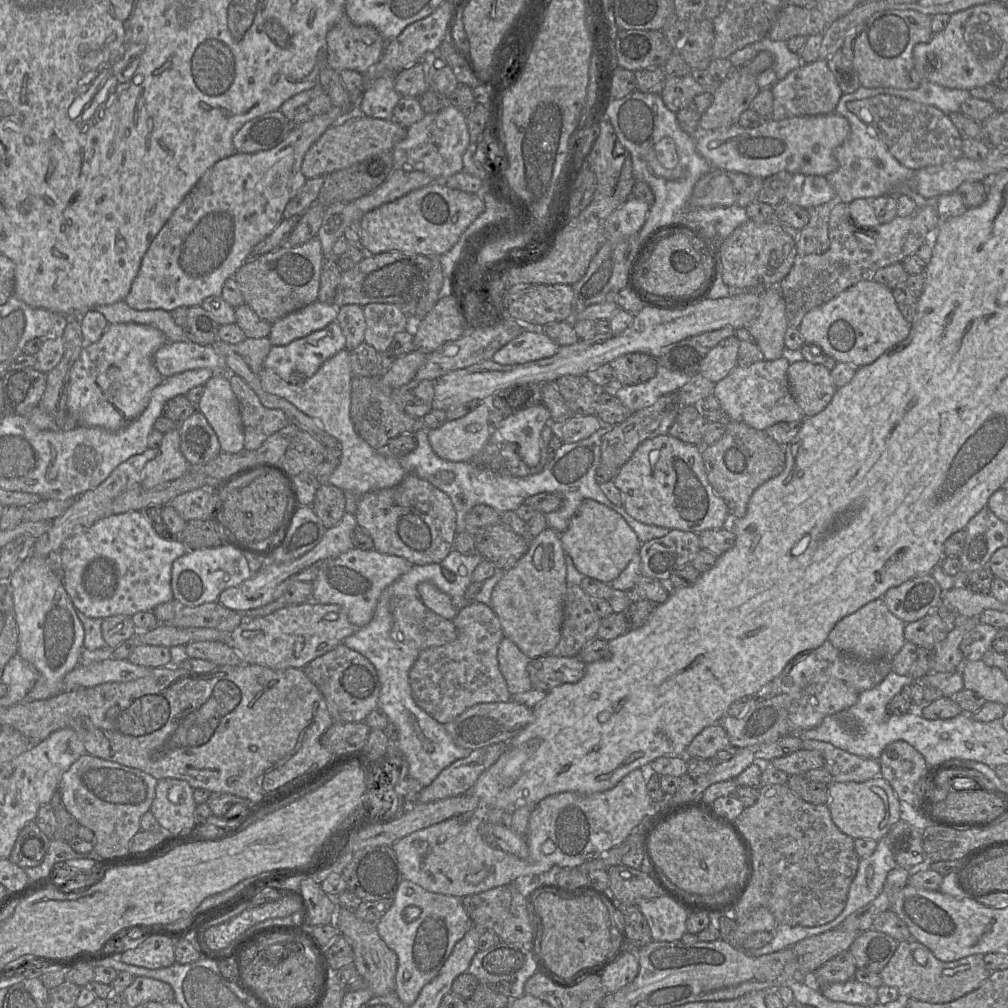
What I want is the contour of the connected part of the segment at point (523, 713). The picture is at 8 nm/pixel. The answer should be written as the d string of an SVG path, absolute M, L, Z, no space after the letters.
M513 700L479 703L468 708L444 726L457 746L472 751L496 743L507 743L532 722L533 716L533 709Z

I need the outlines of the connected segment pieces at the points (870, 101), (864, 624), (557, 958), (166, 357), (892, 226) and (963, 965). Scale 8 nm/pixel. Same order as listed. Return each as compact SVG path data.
M878 94L847 103L850 112L871 126L888 151L903 166L919 170L963 157L963 138L949 116L936 107L889 94Z
M878 598L838 621L830 631L827 641L840 651L860 660L891 661L906 643L905 626L906 623L890 611L885 600Z
M541 894L535 902L541 920L541 959L557 976L575 977L579 972L600 966L610 957L612 925L620 929L619 917L603 897L584 894L577 897Z
M188 340L168 341L157 350L153 361L164 378L201 368L212 370L214 375L229 373L224 357L211 346Z
M836 200L832 205L829 216L829 240L828 250L822 254L808 254L796 256L788 275L777 285L785 302L785 313L788 327L798 328L803 317L811 310L825 304L841 292L862 280L872 280L875 272L883 267L901 261L917 253L926 243L930 242L932 232L913 216L896 217L892 222L882 223L873 229L857 227L851 220L848 204Z
M915 939L904 940L881 970L883 983L897 988L900 995L929 1003L947 1003L979 988L990 976L984 954L973 954L955 961L939 960L933 952Z

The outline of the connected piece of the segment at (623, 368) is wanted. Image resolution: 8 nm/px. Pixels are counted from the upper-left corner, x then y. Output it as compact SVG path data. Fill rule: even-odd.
M630 353L613 360L610 366L616 380L623 386L633 386L655 377L658 361L645 353Z

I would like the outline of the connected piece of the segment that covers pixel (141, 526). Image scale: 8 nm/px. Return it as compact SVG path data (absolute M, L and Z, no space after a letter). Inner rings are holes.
M133 510L124 513L111 514L105 516L99 519L98 521L96 521L89 528L68 538L63 543L63 545L61 546L58 552L59 571L62 573L62 584L64 586L64 589L69 595L72 604L77 612L81 612L85 616L91 618L100 618L100 619L104 619L110 616L117 616L117 615L132 616L135 613L141 611L151 612L157 605L170 602L173 600L173 592L171 589L172 564L177 558L181 557L188 551L191 550L188 550L181 542L177 540L169 540L160 536L141 511Z

